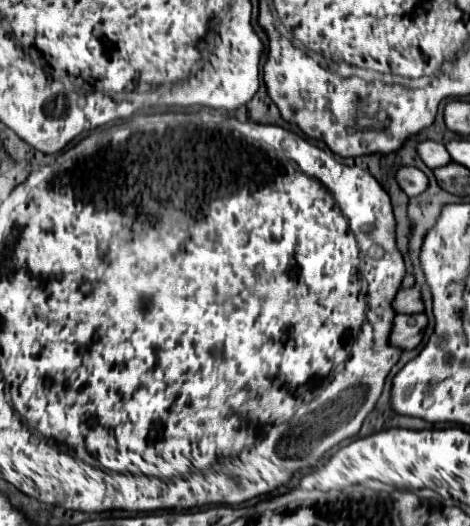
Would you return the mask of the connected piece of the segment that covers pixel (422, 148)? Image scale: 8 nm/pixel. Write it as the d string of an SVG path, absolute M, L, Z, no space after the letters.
M422 141L418 145L418 153L422 157L422 161L430 167L430 169L438 169L444 167L452 161L450 153L446 151L446 147L442 143L434 143L434 141Z

